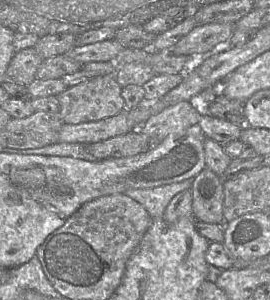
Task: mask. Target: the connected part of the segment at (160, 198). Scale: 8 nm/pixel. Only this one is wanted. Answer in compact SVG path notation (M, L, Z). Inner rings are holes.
M192 179L149 189L131 189L124 194L144 207L152 219L161 219L172 198L181 191L191 190Z

